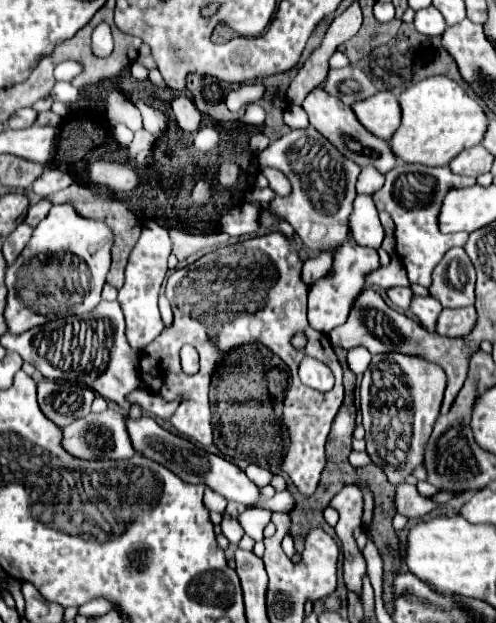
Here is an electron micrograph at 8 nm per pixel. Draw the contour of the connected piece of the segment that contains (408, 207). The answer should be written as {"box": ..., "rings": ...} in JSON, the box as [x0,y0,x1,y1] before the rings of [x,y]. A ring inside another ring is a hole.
{"box":[372,163,472,287],"rings":[[[402,163],[386,173],[386,183],[382,189],[378,189],[372,199],[378,211],[386,211],[396,229],[396,253],[402,261],[402,265],[408,271],[408,279],[412,283],[418,283],[422,287],[428,287],[432,283],[432,269],[440,263],[440,257],[452,247],[464,247],[468,241],[468,233],[452,233],[444,235],[438,229],[438,215],[440,205],[444,199],[444,193],[452,187],[468,187],[472,185],[472,177],[456,175],[450,171],[450,167],[428,167],[420,163]],[[426,205],[426,207],[416,207]]]}

